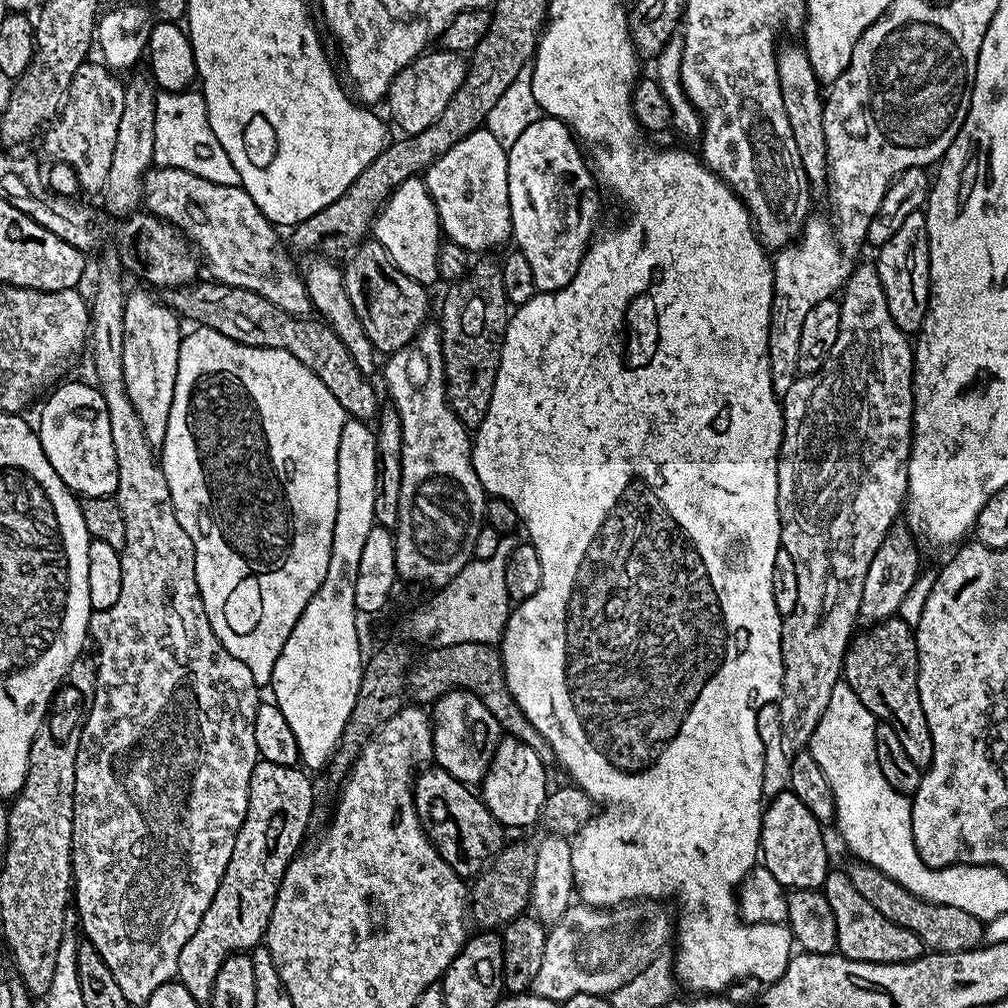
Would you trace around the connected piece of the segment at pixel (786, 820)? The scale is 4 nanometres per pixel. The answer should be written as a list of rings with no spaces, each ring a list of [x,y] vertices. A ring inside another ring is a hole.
[[[791,790],[779,792],[767,801],[762,812],[760,822],[760,852],[762,853],[762,866],[778,878],[778,882],[785,890],[793,888],[823,889],[824,880],[828,877],[830,865],[828,865],[828,848],[824,845],[825,829],[816,820],[814,814],[806,808],[801,798],[795,796]]]

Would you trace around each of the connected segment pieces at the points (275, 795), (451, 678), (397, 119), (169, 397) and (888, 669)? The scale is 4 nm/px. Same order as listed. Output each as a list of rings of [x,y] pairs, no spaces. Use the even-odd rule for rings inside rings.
[[[257,759],[250,774],[246,818],[238,830],[226,874],[222,874],[222,882],[218,882],[218,890],[210,906],[206,906],[198,930],[194,930],[194,938],[178,954],[178,982],[190,990],[190,998],[198,1006],[207,1005],[222,962],[228,956],[247,953],[265,939],[278,886],[286,866],[301,851],[300,843],[312,816],[312,784],[307,775],[307,771],[291,764],[278,766]]]
[[[458,642],[454,646],[429,647],[425,652],[428,653],[421,660],[419,657],[406,672],[406,692],[411,699],[412,696],[416,699],[413,701],[417,705],[431,705],[447,692],[451,692],[453,688],[464,688],[470,694],[477,696],[482,706],[486,706],[486,710],[494,714],[494,718],[498,718],[501,733],[526,742],[526,746],[533,748],[540,760],[548,762],[553,759],[548,744],[538,734],[538,730],[530,726],[530,720],[526,718],[526,714],[522,714],[518,702],[514,702],[506,686],[504,663],[500,657],[499,647],[478,642]]]
[[[443,50],[425,51],[423,54],[411,60],[401,72],[392,80],[388,88],[386,105],[392,111],[391,123],[401,128],[401,133],[413,136],[426,126],[430,126],[446,110],[450,98],[462,86],[462,82],[468,73],[468,65],[465,57],[458,52],[445,52]]]
[[[129,291],[124,297],[124,341],[122,342],[122,374],[126,378],[126,394],[138,412],[142,430],[146,430],[146,442],[152,449],[159,450],[164,446],[166,426],[170,424],[170,406],[174,402],[174,382],[178,378],[178,354],[180,353],[181,317],[177,316],[163,299],[151,296],[153,293]]]
[[[899,618],[881,620],[880,623],[871,625],[864,637],[848,645],[848,652],[844,655],[843,683],[848,684],[862,698],[862,706],[870,710],[877,721],[892,724],[902,741],[906,754],[922,770],[927,769],[932,763],[934,742],[930,738],[930,726],[926,722],[926,714],[922,710],[922,698],[918,698],[918,646],[913,625],[907,624]]]

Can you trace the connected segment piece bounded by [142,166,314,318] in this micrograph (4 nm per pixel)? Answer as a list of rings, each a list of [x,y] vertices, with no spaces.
[[[153,166],[144,176],[142,204],[151,215],[183,232],[193,249],[203,259],[204,256],[208,259],[207,275],[211,279],[256,292],[266,298],[266,302],[274,302],[278,310],[286,310],[286,314],[305,318],[313,315],[304,279],[297,265],[291,264],[280,249],[277,229],[264,217],[262,210],[254,206],[254,198],[250,198],[239,184],[222,186],[198,178],[198,174],[190,174],[190,170]]]

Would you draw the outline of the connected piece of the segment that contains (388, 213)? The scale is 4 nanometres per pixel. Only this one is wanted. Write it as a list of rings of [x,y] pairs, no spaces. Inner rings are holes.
[[[411,176],[395,188],[383,208],[376,213],[370,232],[386,250],[394,266],[402,270],[402,274],[425,286],[432,286],[432,283],[440,280],[436,267],[442,243],[442,229],[428,187],[420,176]]]

